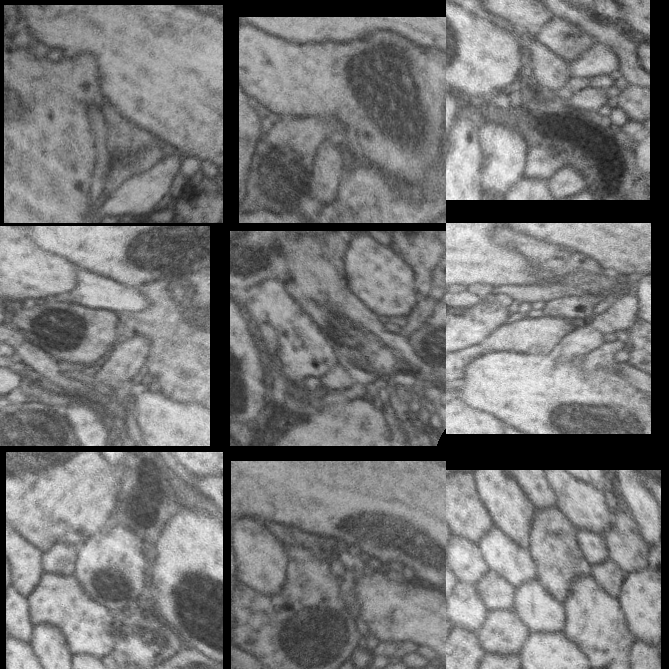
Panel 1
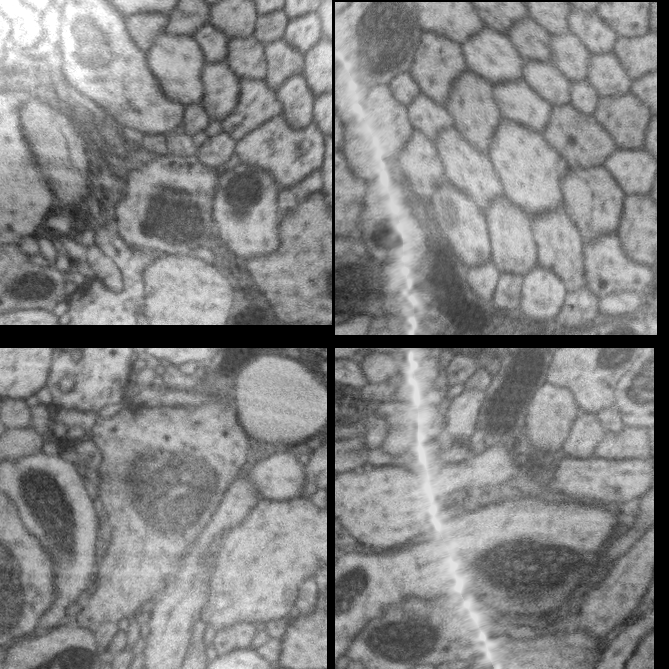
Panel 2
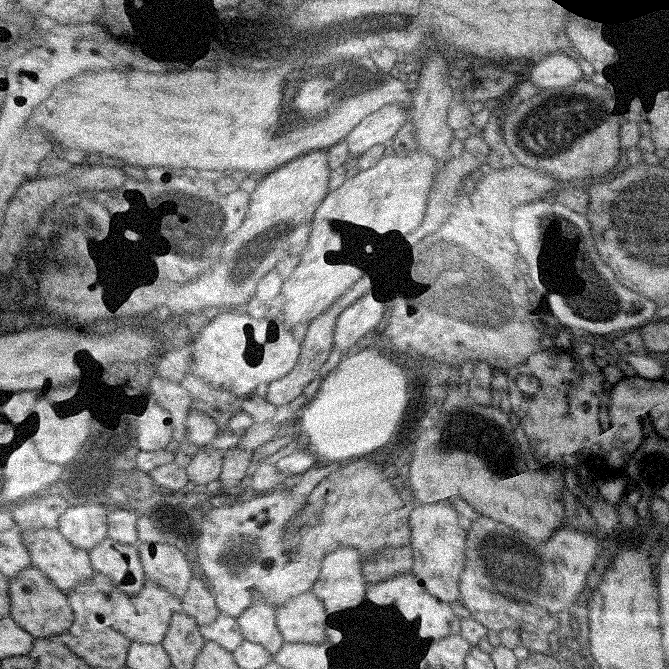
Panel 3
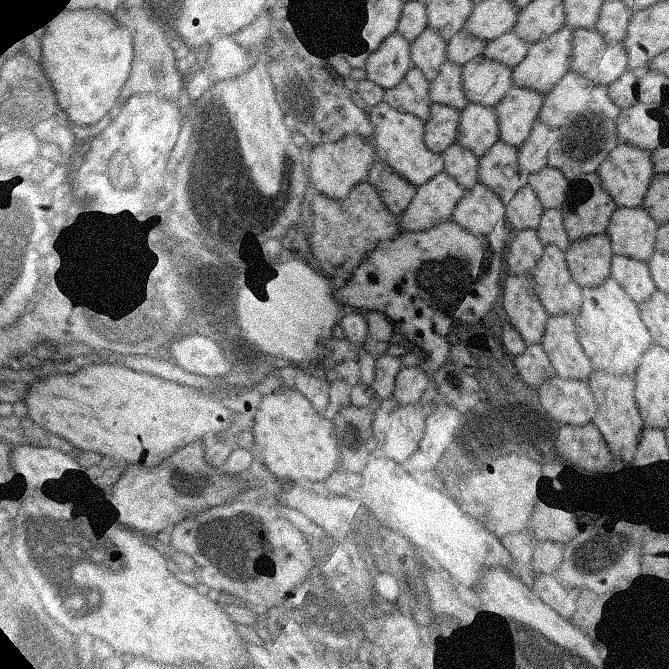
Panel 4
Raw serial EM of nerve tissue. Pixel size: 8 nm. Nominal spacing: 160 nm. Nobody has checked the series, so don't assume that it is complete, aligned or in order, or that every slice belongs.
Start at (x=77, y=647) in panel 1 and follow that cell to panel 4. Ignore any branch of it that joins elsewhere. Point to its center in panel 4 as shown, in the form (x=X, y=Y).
(x=400, y=149)

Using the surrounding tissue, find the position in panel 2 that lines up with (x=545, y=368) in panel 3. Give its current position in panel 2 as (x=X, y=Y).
(x=94, y=409)

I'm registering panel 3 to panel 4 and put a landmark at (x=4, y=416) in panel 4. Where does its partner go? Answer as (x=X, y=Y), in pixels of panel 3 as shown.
(x=456, y=121)

